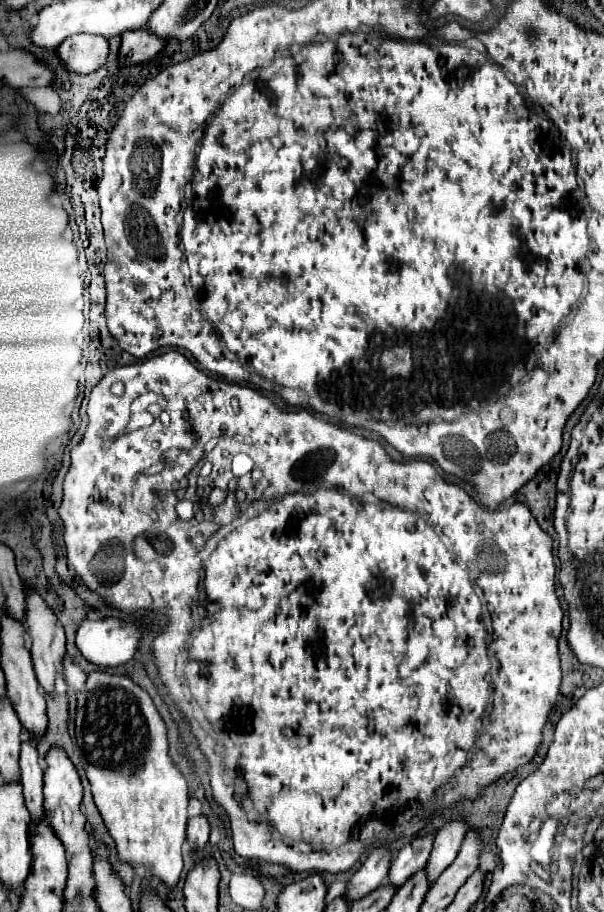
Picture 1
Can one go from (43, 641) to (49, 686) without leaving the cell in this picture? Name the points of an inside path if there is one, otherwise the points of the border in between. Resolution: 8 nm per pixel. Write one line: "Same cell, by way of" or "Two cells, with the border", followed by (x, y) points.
Same cell, by way of (49, 671)

